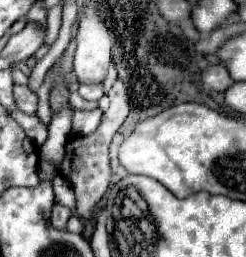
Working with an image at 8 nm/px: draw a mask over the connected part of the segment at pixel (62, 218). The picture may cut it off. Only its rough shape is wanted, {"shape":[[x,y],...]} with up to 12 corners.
{"shape":[[54,204],[50,224],[64,230],[70,210]]}

